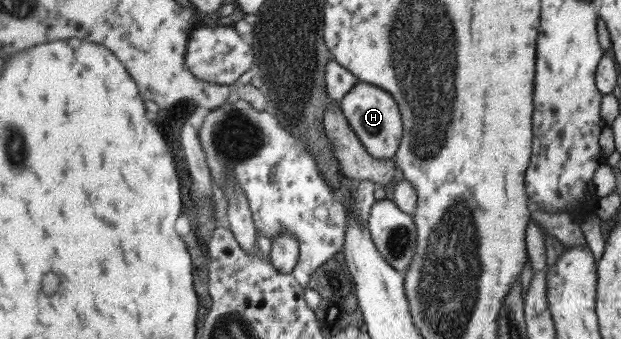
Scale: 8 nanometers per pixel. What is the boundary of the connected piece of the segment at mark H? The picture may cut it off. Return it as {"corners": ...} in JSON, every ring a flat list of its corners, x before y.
{"corners":[[358,82,344,96,344,99,341,99,340,106,352,129,374,157,383,160,396,157,400,147,402,125,400,125,399,103,396,103,395,96,391,92,371,83]]}

